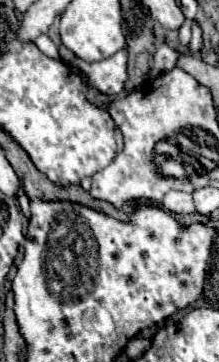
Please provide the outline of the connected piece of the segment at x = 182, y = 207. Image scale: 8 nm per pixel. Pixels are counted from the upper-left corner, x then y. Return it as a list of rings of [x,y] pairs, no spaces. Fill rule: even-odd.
[[[168,192],[162,200],[162,208],[168,212],[180,212],[180,214],[192,214],[194,210],[194,202],[192,202],[192,194],[186,192]]]

